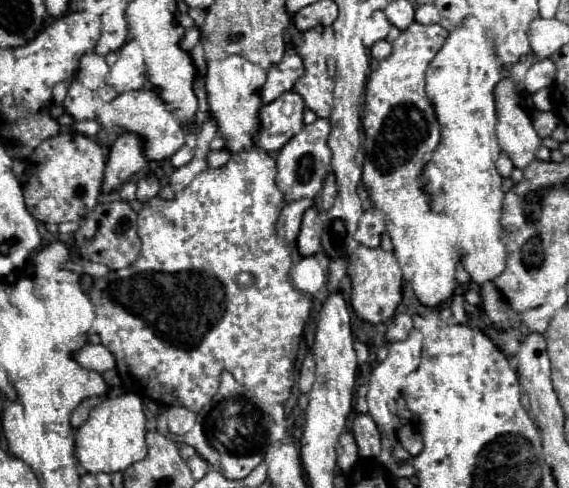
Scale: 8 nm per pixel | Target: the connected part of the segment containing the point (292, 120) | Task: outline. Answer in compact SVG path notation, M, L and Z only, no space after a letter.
M284 92L260 108L260 132L254 144L266 152L278 152L302 128L302 98L296 92Z

